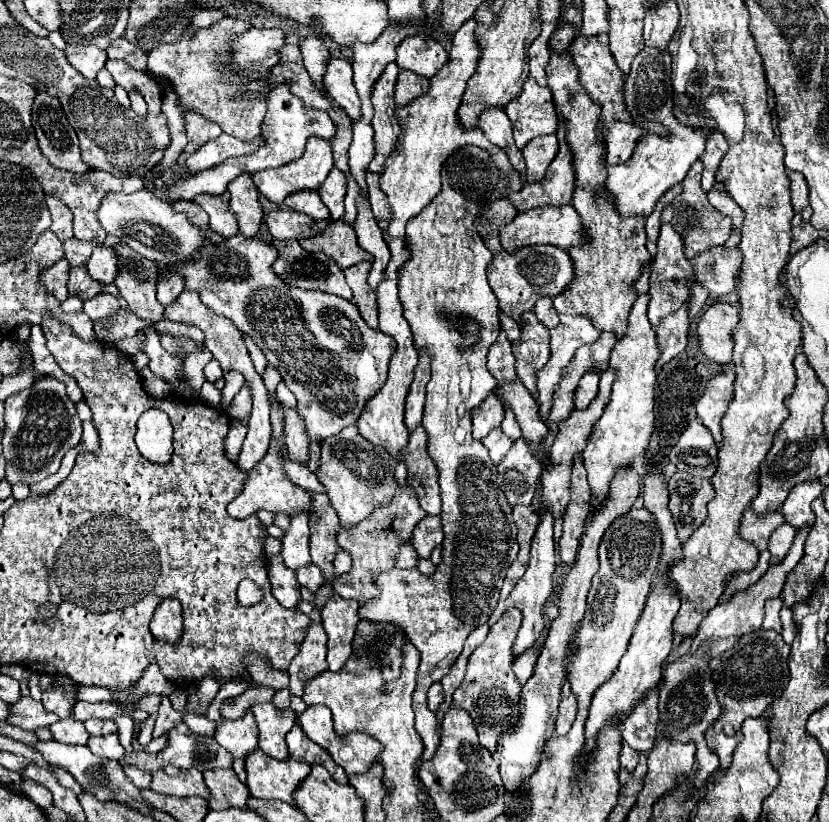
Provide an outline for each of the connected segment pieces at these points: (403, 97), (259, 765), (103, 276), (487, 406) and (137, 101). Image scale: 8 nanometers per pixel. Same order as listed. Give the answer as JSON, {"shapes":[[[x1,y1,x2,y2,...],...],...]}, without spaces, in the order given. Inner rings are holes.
{"shapes":[[[400,70,398,74,398,82,396,82,396,104,408,106,412,100,424,96,424,92,428,92,428,84,430,80,424,76,416,76,408,70]],[[256,750,252,752,252,756,246,758,246,772,246,784,254,798,276,798,288,804,296,804,292,794,308,776,310,766,306,762,298,762,292,758,278,762,268,754]],[[96,248,86,262,86,268,100,284,112,284,118,274,118,260,112,248]],[[490,392,486,400,472,410,472,426,474,426,474,438,482,440,492,428,500,426,504,420,504,408,496,396,496,392]],[[130,90,128,96,130,96,130,102,132,102,132,110,134,110,138,116,146,116,146,106,144,106,142,94,136,92,136,90]]]}

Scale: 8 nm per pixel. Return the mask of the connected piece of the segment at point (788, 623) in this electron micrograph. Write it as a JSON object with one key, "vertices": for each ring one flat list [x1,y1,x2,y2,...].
{"vertices":[[784,606,782,612,780,612,780,616,782,616,782,632,780,632,780,636,784,638,786,644,792,644,792,640,796,636,796,628,792,624,792,610]]}

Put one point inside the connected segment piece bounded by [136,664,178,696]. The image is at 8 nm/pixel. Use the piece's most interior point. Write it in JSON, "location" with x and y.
{"location":[153,680]}

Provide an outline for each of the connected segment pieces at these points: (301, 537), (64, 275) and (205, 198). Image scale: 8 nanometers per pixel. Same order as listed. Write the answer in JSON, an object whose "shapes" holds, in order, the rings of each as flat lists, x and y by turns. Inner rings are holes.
{"shapes":[[[296,514,292,516,290,530,286,532,282,540,282,558,284,564,292,570,298,570,302,566,310,566,310,528,308,528,308,516]],[[58,260,52,268,48,268,44,274,42,274,42,282,46,286,48,292,52,292,60,302,66,300,68,296,68,270,70,270,70,264,68,260]],[[224,192,222,196,208,196,208,194,200,194,194,198,196,204,200,204,208,216,210,216,210,228,218,234,222,234,224,238,238,234,238,224,236,224,236,214,228,208,228,192]]]}

